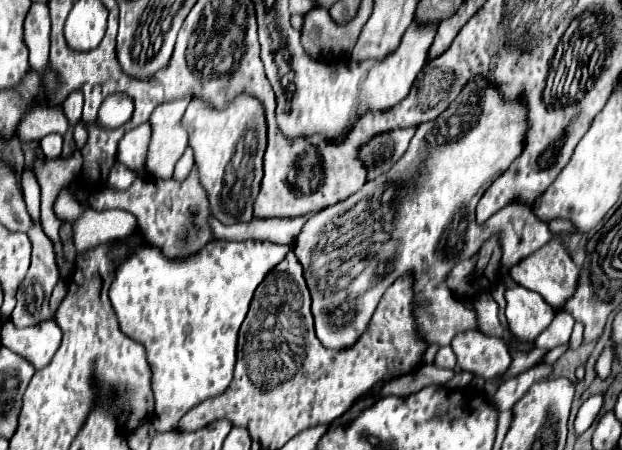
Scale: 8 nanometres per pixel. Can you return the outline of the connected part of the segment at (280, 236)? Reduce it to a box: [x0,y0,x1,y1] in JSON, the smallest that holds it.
[210,215,312,243]

